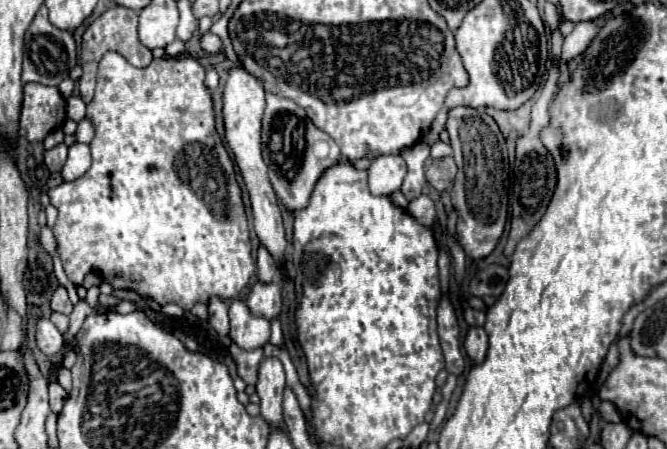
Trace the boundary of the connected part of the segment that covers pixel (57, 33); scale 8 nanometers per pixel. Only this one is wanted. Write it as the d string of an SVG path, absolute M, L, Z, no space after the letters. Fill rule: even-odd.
M42 5L24 35L24 63L22 63L22 81L24 83L42 83L42 85L60 85L70 69L76 67L76 53L74 53L74 37L68 31L56 29L48 21L48 9Z

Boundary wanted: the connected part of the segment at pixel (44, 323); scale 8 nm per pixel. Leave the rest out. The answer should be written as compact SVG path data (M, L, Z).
M40 319L36 325L36 343L44 355L54 355L62 349L64 337L50 319Z

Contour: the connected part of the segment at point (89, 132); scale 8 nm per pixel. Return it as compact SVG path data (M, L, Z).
M84 117L78 123L78 131L76 131L76 139L78 143L90 143L94 137L94 129L92 129L92 121L88 121L88 117Z

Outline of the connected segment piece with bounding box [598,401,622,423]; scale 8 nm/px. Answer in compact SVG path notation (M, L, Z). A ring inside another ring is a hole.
M604 401L598 411L600 411L600 415L602 415L606 421L612 421L612 423L620 423L620 421L622 421L622 419L620 419L620 413L616 411L616 407L614 407L612 403L608 403L608 401Z

